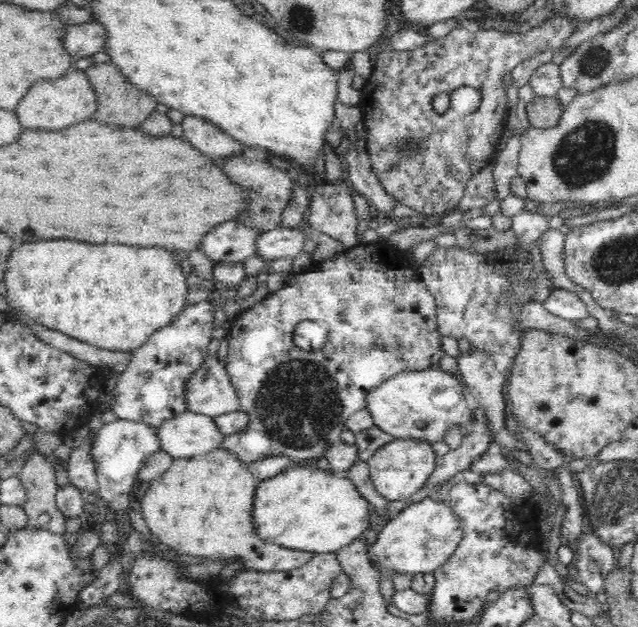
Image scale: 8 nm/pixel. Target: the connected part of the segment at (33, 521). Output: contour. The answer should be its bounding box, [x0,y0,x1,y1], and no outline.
[17,451,67,533]

